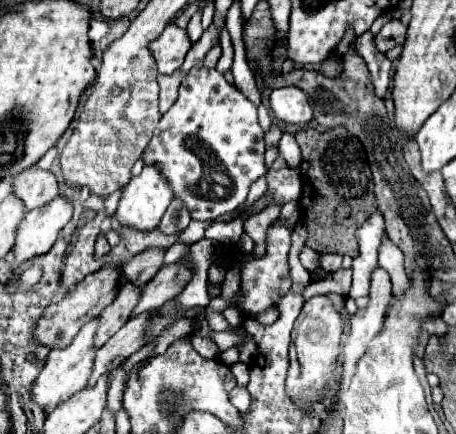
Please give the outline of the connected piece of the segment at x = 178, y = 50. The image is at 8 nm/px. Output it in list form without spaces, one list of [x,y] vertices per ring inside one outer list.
[[[169,24],[159,38],[149,42],[149,52],[153,54],[157,62],[159,74],[173,74],[185,60],[185,54],[191,48],[191,42],[187,38],[187,32],[183,28],[177,28]]]

